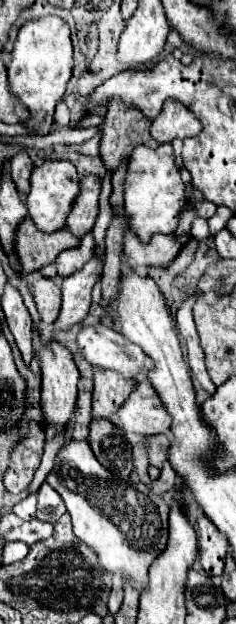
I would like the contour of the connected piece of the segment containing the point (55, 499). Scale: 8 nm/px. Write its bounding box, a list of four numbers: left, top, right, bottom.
[36,484,66,522]

